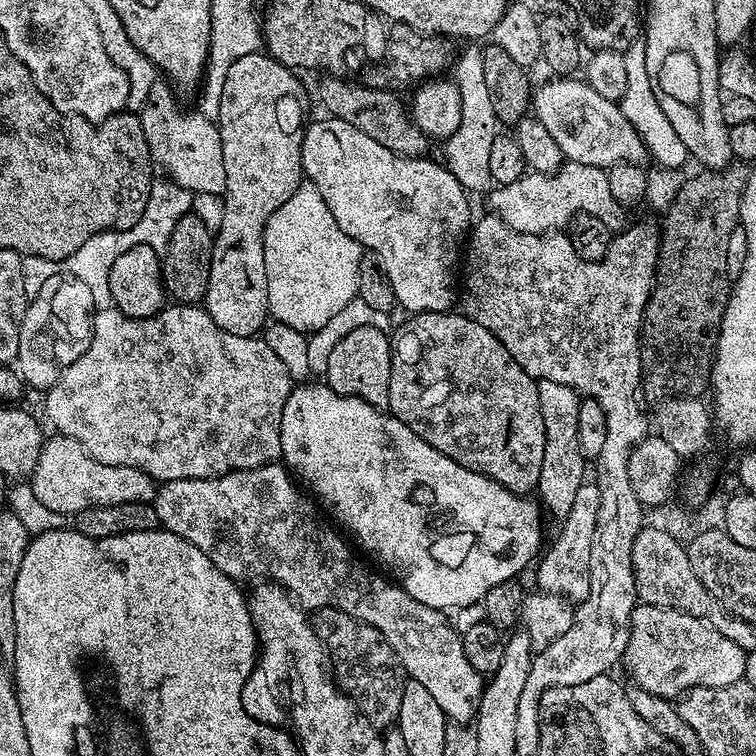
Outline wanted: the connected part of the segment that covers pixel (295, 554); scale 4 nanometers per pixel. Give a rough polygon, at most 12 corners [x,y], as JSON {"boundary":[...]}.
{"boundary":[[280,462],[161,483],[231,580],[374,626],[453,724],[486,680],[441,609],[352,556]]}

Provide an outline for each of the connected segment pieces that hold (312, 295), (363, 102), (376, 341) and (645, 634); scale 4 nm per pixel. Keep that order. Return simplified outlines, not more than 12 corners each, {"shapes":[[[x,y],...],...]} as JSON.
{"shapes":[[[302,182],[264,227],[268,310],[317,332],[360,247]],[[340,74],[320,84],[329,117],[399,156],[430,138],[397,93]],[[375,323],[334,350],[323,375],[340,396],[387,409],[392,341]],[[637,603],[623,667],[676,698],[744,679],[748,653],[682,610]]]}

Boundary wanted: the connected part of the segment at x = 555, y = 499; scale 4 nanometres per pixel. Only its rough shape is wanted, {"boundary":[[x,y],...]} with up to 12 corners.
{"boundary":[[545,380],[538,406],[546,430],[538,493],[563,522],[586,457],[578,442],[580,393]]}

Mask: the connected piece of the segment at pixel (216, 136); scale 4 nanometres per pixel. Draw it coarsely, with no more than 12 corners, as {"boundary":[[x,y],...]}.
{"boundary":[[157,82],[138,112],[153,161],[190,193],[223,195],[217,121]]}

